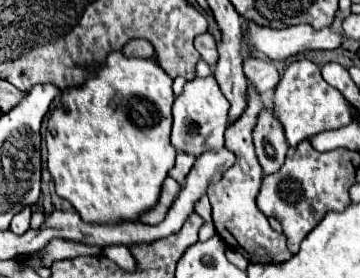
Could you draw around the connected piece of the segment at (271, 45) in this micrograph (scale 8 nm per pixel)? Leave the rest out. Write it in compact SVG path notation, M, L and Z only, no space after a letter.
M256 23L244 25L244 39L260 53L268 55L274 61L282 61L286 57L292 57L296 53L312 51L312 49L338 49L342 45L342 35L334 33L330 27L326 29L312 29L310 25L296 25L296 27L286 27L286 29L270 29L270 27L260 27Z

